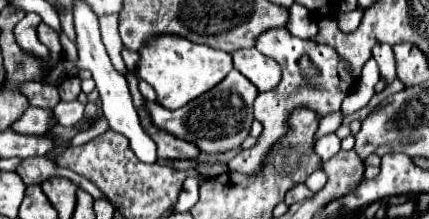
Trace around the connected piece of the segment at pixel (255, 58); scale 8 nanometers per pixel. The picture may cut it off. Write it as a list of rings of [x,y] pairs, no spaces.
[[[243,49],[243,51],[233,51],[233,65],[237,71],[241,71],[259,91],[269,91],[279,85],[281,81],[281,67],[261,55],[257,49]]]

